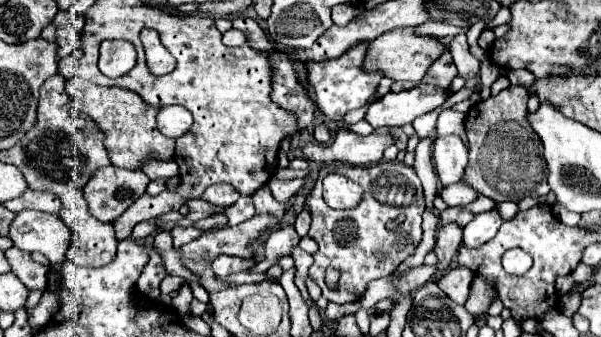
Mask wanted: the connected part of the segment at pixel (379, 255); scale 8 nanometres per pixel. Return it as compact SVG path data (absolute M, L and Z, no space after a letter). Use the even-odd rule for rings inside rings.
M379 162L373 166L365 166L365 168L325 166L325 168L321 168L317 184L313 186L311 194L307 196L307 204L309 204L311 218L313 218L309 236L319 244L319 250L313 256L315 262L311 266L311 278L321 286L323 296L337 304L357 302L363 296L363 292L371 280L393 274L397 270L397 266L407 256L411 256L413 248L421 242L421 234L423 234L423 230L421 230L423 216L421 214L425 210L423 186L421 186L421 180L417 178L415 170L401 162ZM331 170L337 170L337 172L345 174L347 178L355 180L357 184L361 184L365 194L357 208L331 210L325 206L325 200L321 196L321 180ZM387 214L405 214L405 222L401 226L397 226L395 230L387 230L385 228ZM327 266L339 268L339 272L341 272L339 290L329 290L325 286L325 268Z

